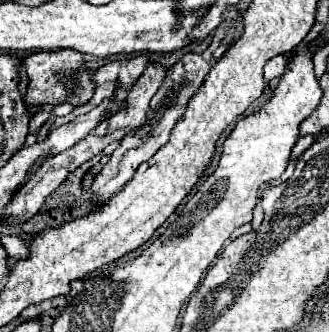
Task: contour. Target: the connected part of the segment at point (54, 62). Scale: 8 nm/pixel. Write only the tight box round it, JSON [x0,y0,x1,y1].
[25,50,93,106]

